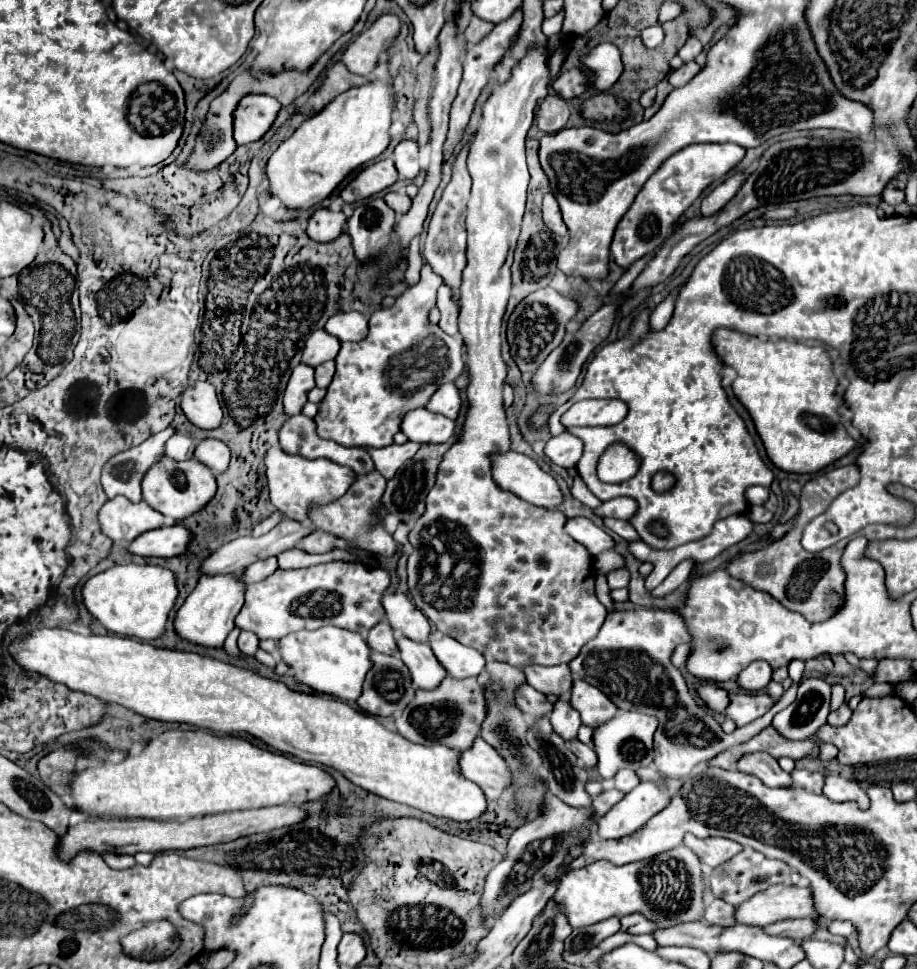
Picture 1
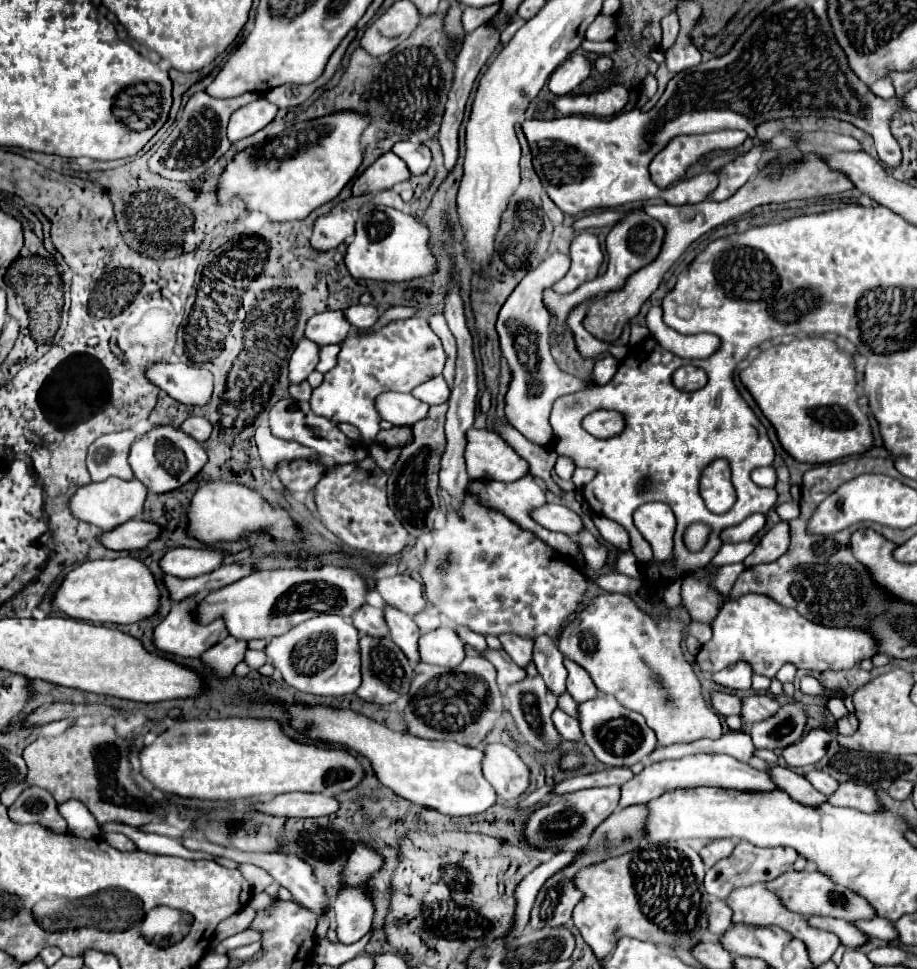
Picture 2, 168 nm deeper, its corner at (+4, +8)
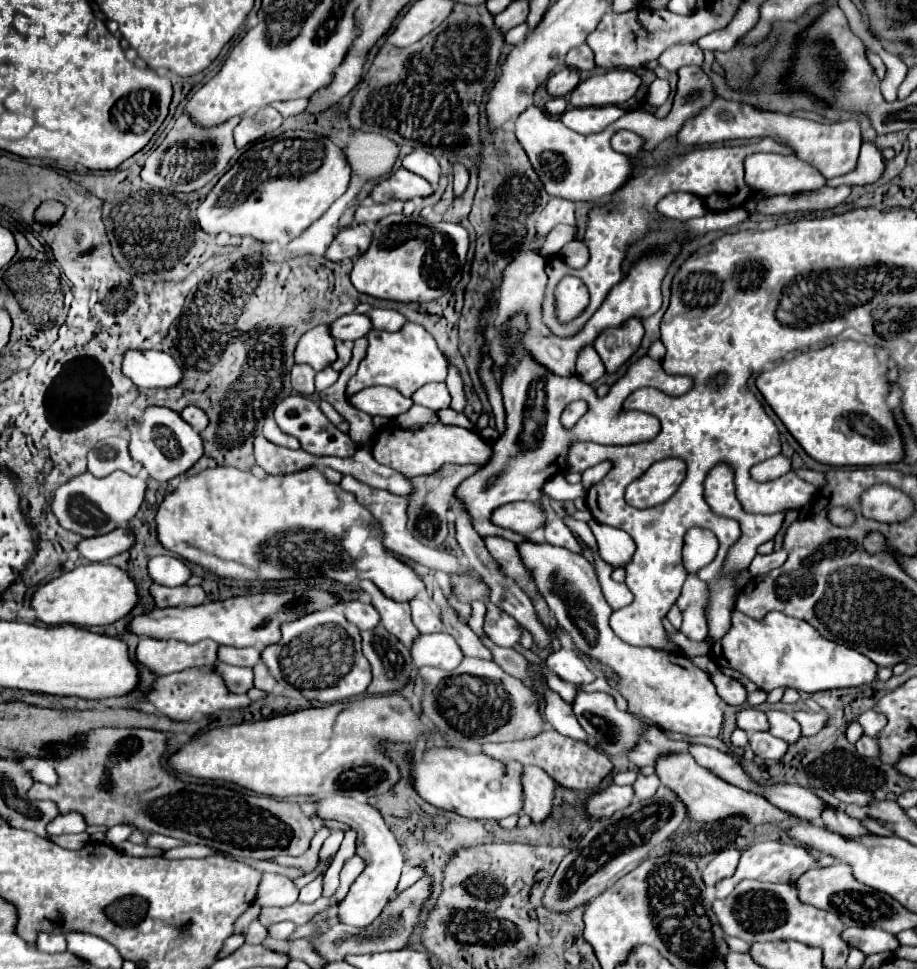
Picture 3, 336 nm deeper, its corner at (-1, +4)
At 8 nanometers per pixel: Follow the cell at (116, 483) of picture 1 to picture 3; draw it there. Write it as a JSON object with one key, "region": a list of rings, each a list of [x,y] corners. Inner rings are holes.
{"region":[[[114,436],[114,438],[106,438],[100,440],[96,444],[96,448],[90,450],[88,454],[88,470],[96,476],[96,478],[104,478],[116,470],[124,470],[132,476],[138,476],[142,466],[138,462],[134,462],[128,454],[128,440]]]}

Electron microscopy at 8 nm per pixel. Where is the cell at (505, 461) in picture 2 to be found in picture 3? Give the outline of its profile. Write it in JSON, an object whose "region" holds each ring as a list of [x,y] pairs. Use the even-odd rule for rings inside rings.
{"region":[[[442,422],[434,426],[424,426],[420,430],[402,430],[402,428],[384,428],[376,434],[372,456],[376,462],[400,472],[402,476],[418,476],[418,474],[432,474],[442,464],[476,464],[484,466],[492,458],[492,444],[486,442],[472,430],[460,426],[446,426]]]}

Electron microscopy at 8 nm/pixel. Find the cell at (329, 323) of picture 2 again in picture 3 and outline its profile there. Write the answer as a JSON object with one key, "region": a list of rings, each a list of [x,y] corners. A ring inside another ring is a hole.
{"region":[[[346,314],[330,324],[330,332],[334,340],[358,340],[372,330],[368,316],[362,314]]]}

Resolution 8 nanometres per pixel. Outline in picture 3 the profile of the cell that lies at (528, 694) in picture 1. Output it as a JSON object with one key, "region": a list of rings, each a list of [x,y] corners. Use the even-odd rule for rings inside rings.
{"region":[[[444,612],[442,618],[444,618],[446,632],[456,638],[464,656],[478,656],[478,658],[486,658],[486,660],[492,658],[492,652],[488,652],[488,648],[480,642],[480,638],[468,626],[464,626],[456,620],[454,612]]]}

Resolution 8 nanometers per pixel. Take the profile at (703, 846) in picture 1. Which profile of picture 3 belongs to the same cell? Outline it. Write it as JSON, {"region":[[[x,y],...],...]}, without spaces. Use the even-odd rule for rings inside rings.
{"region":[[[728,848],[728,850],[722,850],[714,856],[714,860],[706,866],[702,878],[708,886],[714,886],[718,880],[722,878],[728,878],[732,876],[732,872],[736,870],[736,864],[738,864],[738,858],[740,858],[740,852],[736,848]]]}

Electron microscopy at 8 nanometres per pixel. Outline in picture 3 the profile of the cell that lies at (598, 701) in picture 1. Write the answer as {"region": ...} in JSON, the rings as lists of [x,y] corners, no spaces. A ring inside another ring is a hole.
{"region":[[[572,648],[552,652],[546,658],[546,664],[554,674],[558,674],[562,680],[570,684],[592,684],[596,680],[596,674],[588,670],[584,660],[580,660],[580,656]]]}

